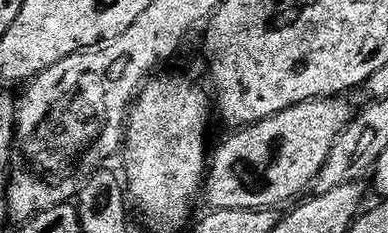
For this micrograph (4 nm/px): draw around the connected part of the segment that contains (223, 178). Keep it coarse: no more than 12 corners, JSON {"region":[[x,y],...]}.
{"region":[[310,98],[231,135],[201,187],[212,210],[267,210],[314,183],[353,117]]}

